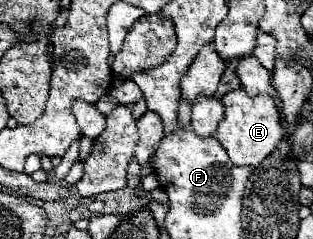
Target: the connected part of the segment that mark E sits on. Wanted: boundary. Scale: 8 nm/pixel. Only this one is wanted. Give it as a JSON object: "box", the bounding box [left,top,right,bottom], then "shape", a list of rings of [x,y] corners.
{"box":[215,88,285,168],"shape":[[[243,88],[225,94],[221,100],[225,106],[225,118],[219,122],[219,128],[215,132],[217,140],[227,150],[235,166],[257,168],[277,148],[279,140],[285,138],[285,126],[281,122],[281,112],[277,102],[267,94],[251,98]]]}

